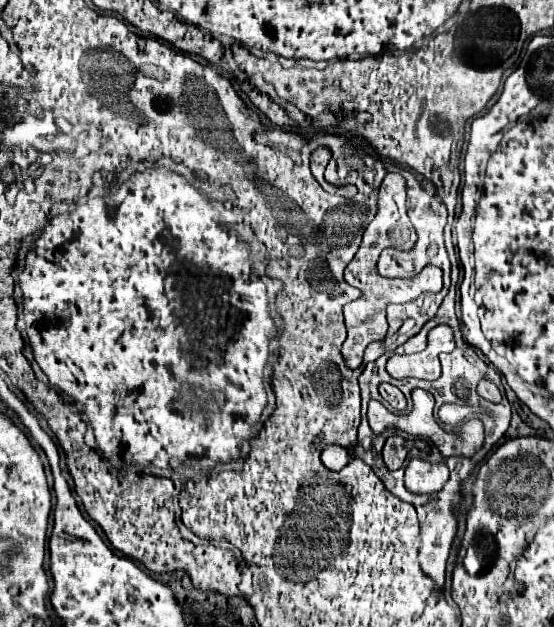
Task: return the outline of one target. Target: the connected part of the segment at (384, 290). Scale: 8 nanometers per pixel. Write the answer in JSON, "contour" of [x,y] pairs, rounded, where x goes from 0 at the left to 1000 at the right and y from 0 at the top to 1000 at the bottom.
{"contour":[[[699,278],[684,300],[684,332],[681,344],[655,370],[655,386],[641,405],[641,415],[630,418],[623,427],[623,450],[652,459],[655,475],[625,485],[619,490],[623,520],[626,520],[626,542],[616,552],[616,568],[626,587],[644,587],[655,574],[655,558],[666,545],[691,542],[699,533],[699,507],[695,488],[702,482],[742,482],[769,466],[792,466],[800,458],[798,432],[780,423],[769,424],[753,440],[727,447],[727,443],[688,443],[681,440],[681,408],[688,399],[709,394],[720,399],[740,399],[753,384],[749,364],[738,357],[731,338],[731,287],[720,278]]]}

